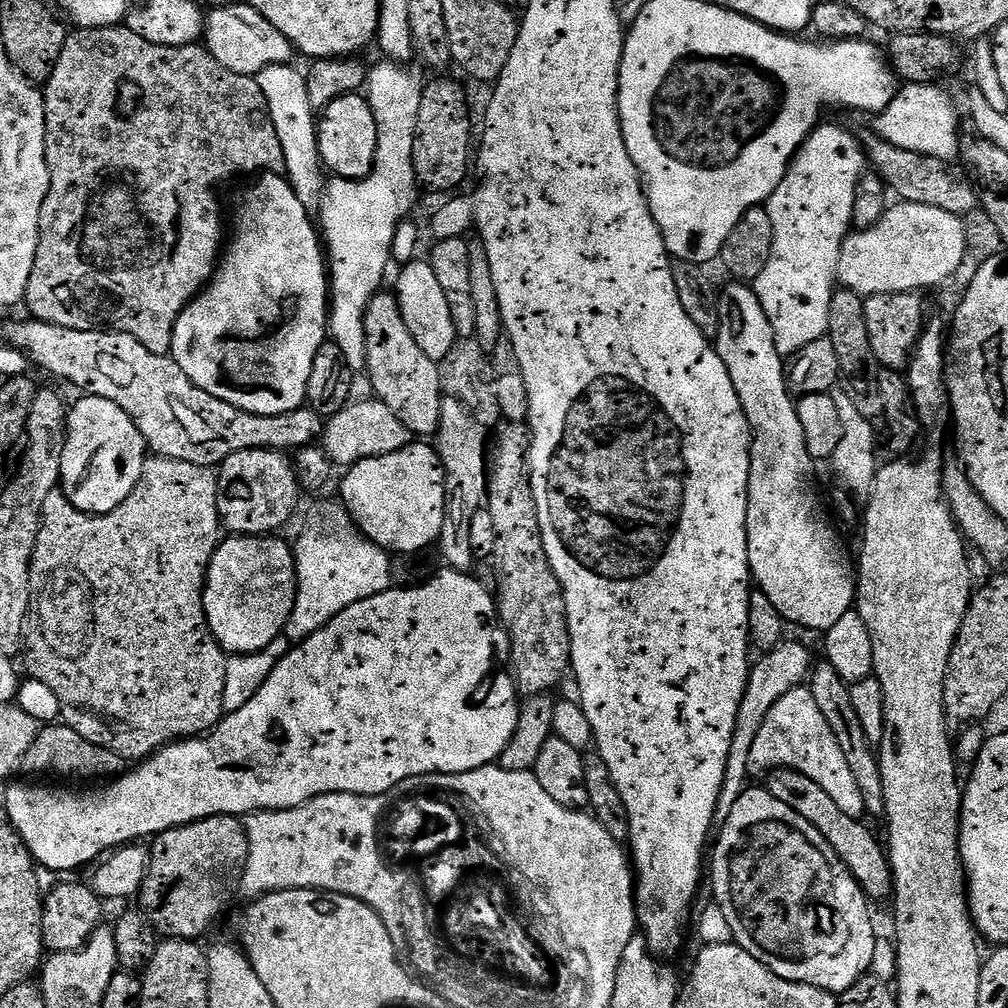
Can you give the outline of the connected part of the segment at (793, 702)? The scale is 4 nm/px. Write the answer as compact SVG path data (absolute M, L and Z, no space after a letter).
M801 686L790 690L766 714L766 722L762 722L762 730L758 730L758 738L754 738L754 746L750 749L751 771L767 774L774 768L796 768L806 778L814 778L846 814L857 818L865 815L862 794L858 790L858 782L854 782L854 774L846 762L846 754L842 746L838 746L838 738L830 728L830 722L822 715L818 702L814 702L811 687Z

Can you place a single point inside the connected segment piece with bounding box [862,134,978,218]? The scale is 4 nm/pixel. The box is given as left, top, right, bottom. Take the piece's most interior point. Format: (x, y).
(919, 179)

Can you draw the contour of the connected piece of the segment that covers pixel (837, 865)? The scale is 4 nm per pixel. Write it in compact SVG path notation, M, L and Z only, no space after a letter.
M749 786L742 798L734 802L730 818L719 825L710 852L710 872L711 868L714 902L722 906L722 914L730 921L733 941L761 960L778 978L843 994L871 969L878 933L872 925L868 897L823 834L802 814L790 810L786 802L774 798L767 787Z

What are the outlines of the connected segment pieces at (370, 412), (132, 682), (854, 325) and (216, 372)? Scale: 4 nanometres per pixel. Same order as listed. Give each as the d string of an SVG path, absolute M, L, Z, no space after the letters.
M369 398L349 402L340 412L327 417L322 428L322 447L333 465L351 466L360 460L394 454L410 442L408 427L380 400Z
M153 455L145 459L142 474L134 490L130 490L130 498L126 498L126 502L122 502L122 506L118 506L113 512L107 512L101 516L77 512L63 490L53 490L50 494L46 494L46 502L40 507L40 532L37 533L30 566L30 592L34 594L34 602L28 604L36 606L42 600L44 602L80 602L80 634L60 634L60 632L76 632L74 628L62 628L62 630L43 628L41 630L38 628L38 618L42 618L42 614L38 614L38 606L36 606L34 628L26 628L32 638L24 638L22 641L22 657L24 656L24 664L28 667L27 675L50 686L50 689L58 696L63 723L78 734L82 734L86 742L94 742L106 750L114 750L114 754L123 756L128 762L147 760L160 749L168 744L176 743L181 738L203 736L211 732L226 715L223 706L223 691L228 656L214 638L204 613L204 579L208 577L208 563L212 561L216 545L222 539L222 525L216 505L216 477L217 473L212 468L203 468L194 462L182 462L174 458Z
M841 287L833 292L830 302L830 322L827 339L831 340L834 350L838 350L838 366L840 367L839 387L843 388L846 398L854 402L858 414L867 416L876 422L884 415L884 399L878 390L878 365L876 355L870 346L870 334L866 330L865 297L859 296L849 288Z
M264 174L257 184L252 184L244 192L240 200L240 209L236 212L236 237L227 241L222 252L222 259L211 280L196 299L188 303L182 310L172 335L171 358L178 366L182 366L182 374L194 382L206 394L214 398L222 398L222 402L230 402L230 406L238 406L238 410L246 410L250 414L286 414L290 410L301 407L308 394L310 370L314 366L314 358L318 350L326 343L330 332L330 276L326 271L326 256L322 251L322 240L318 235L317 225L313 217L308 216L306 209L294 194L294 190L283 175Z

